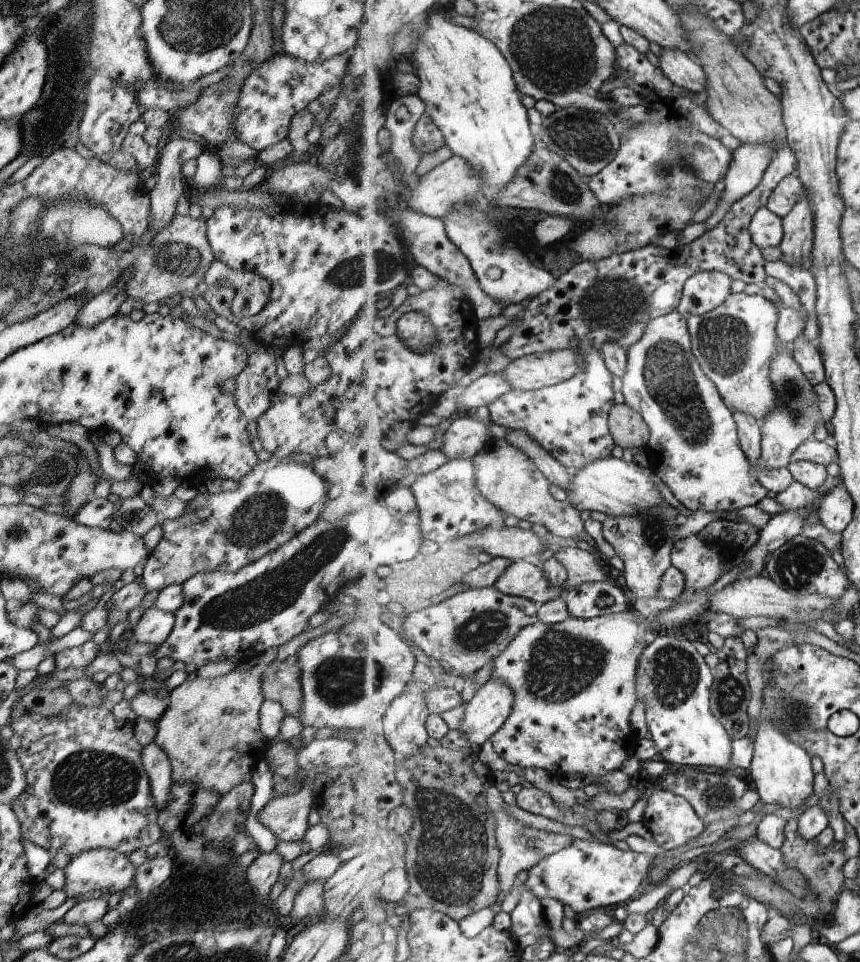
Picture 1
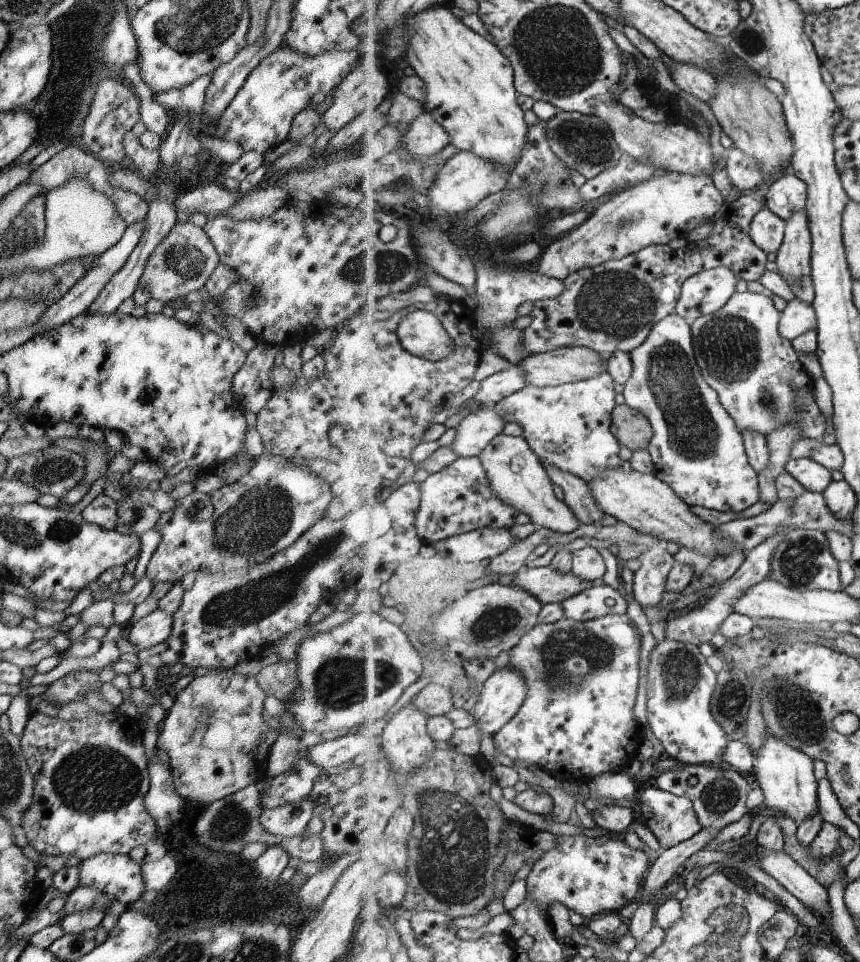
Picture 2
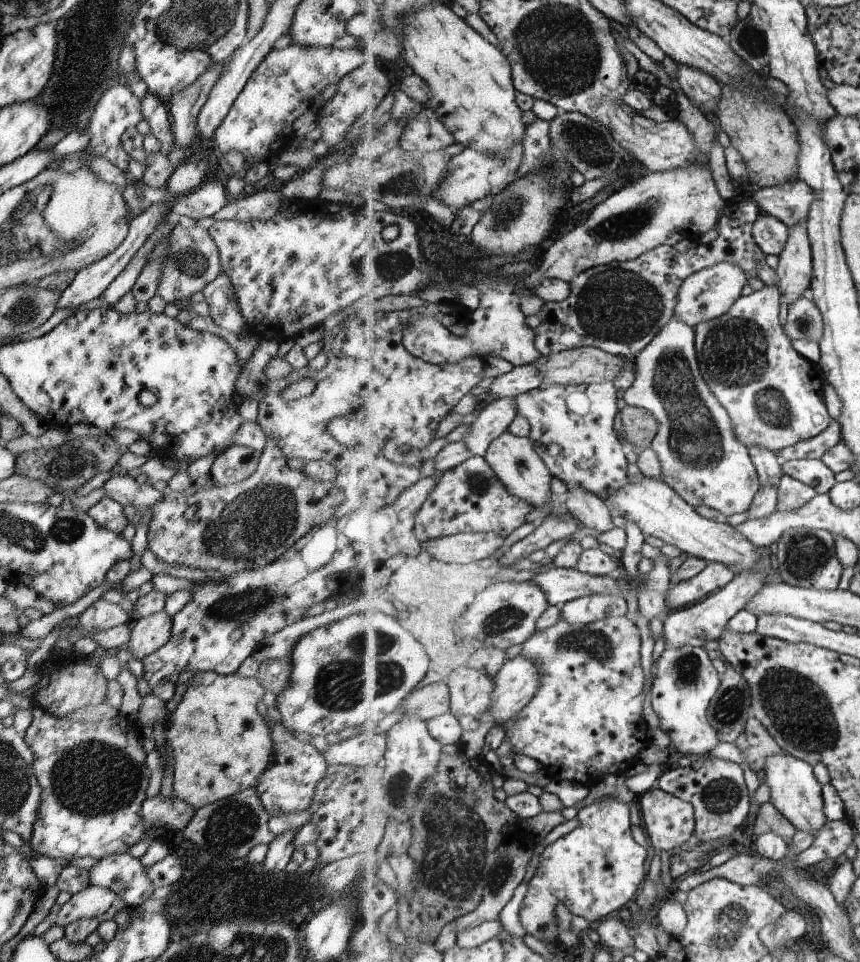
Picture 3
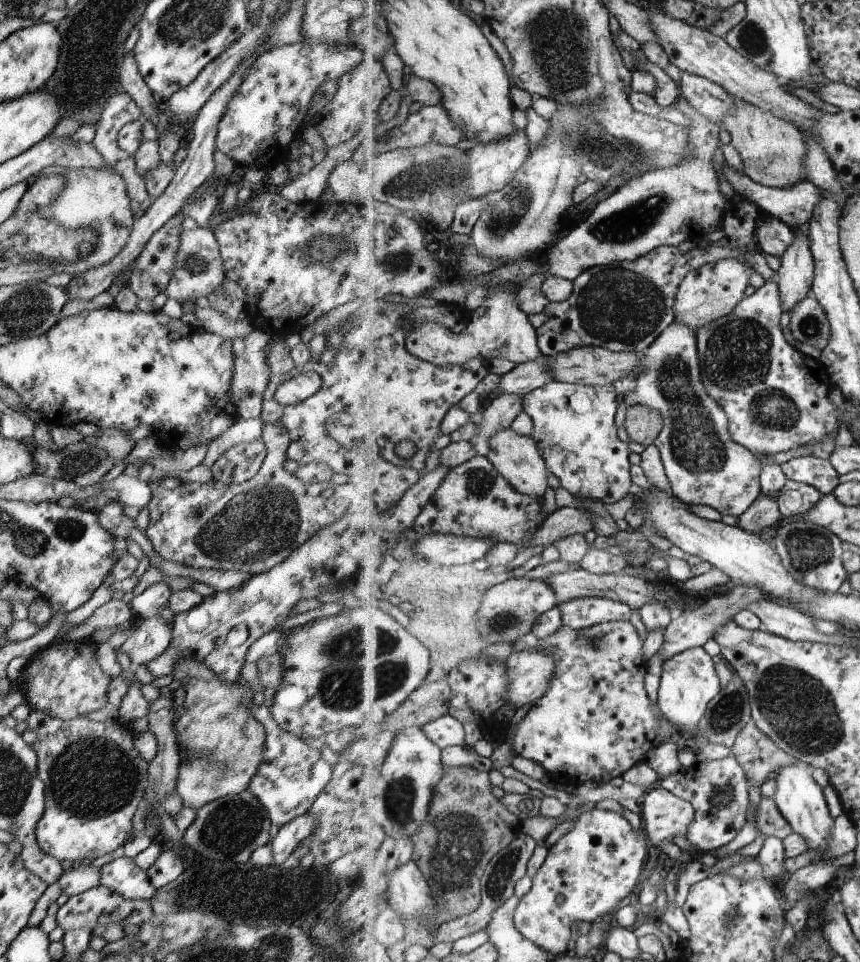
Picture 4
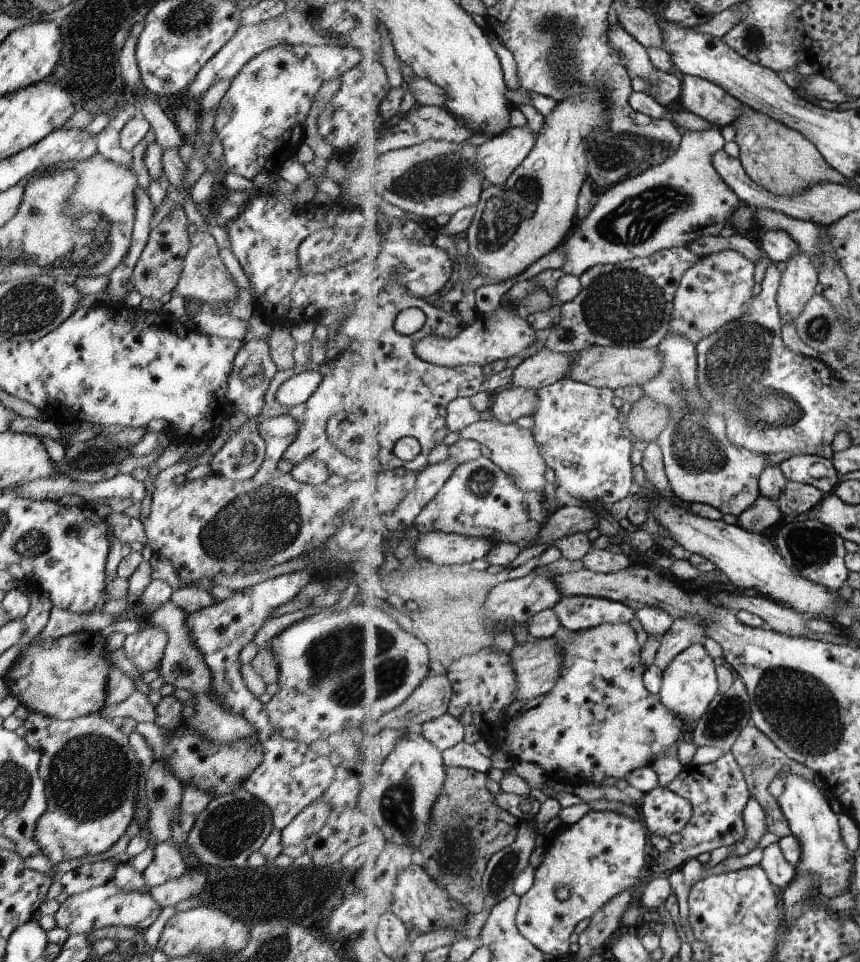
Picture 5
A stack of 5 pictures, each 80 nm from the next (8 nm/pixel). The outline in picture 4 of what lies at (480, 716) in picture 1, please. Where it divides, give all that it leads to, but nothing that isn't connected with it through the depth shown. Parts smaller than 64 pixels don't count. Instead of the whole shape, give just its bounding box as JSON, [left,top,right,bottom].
[506,648,556,709]

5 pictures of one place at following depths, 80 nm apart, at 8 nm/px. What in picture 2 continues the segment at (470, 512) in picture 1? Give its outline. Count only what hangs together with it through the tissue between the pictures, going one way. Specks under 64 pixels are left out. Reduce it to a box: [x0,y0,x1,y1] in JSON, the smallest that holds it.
[416,457,520,543]

